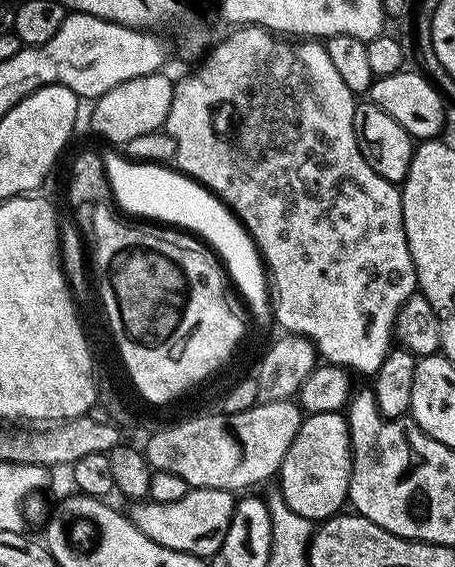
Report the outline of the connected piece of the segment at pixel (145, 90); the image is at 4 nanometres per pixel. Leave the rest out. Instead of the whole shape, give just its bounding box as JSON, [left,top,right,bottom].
[90,72,175,147]

